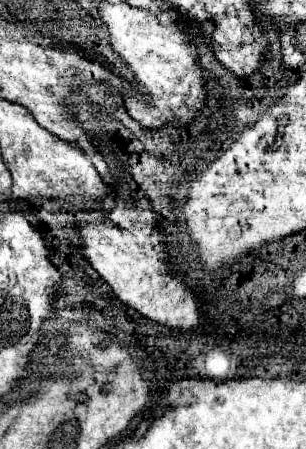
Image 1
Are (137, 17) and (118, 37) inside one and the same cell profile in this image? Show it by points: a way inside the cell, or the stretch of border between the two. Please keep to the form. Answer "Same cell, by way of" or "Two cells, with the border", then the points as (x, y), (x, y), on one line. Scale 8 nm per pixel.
Same cell, by way of (123, 24)

